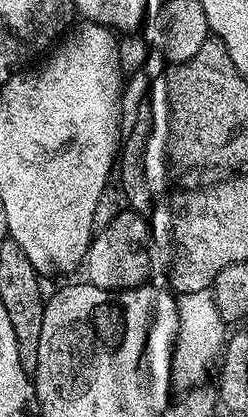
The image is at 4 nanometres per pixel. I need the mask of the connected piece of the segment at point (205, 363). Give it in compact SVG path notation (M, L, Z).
M209 290L183 293L177 299L176 309L180 325L176 344L172 348L172 388L183 394L201 387L205 383L208 371L210 376L224 350L226 323L219 316L218 307L215 306L215 300Z

